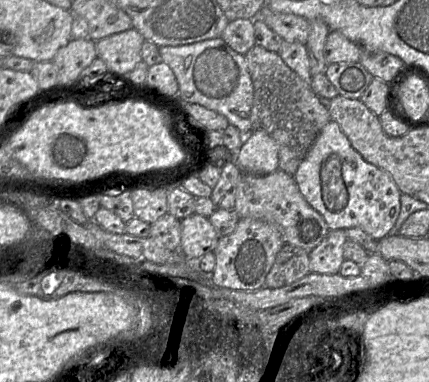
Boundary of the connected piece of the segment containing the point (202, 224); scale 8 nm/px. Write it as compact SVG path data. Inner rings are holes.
M193 213L181 220L180 250L187 259L214 252L219 237L209 218Z

